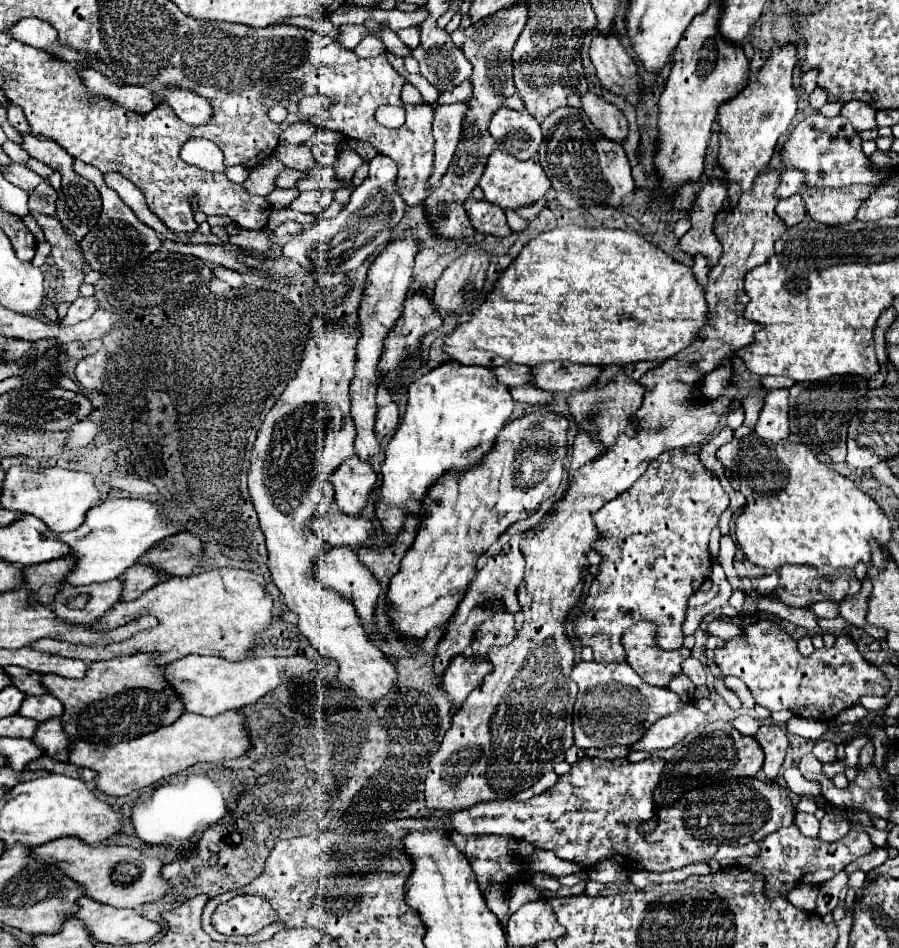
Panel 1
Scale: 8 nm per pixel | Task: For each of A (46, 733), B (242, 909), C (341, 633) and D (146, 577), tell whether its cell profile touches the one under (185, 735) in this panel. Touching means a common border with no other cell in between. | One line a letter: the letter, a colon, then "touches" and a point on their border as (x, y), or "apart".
A: touches (69, 750)
B: apart
C: apart
D: apart

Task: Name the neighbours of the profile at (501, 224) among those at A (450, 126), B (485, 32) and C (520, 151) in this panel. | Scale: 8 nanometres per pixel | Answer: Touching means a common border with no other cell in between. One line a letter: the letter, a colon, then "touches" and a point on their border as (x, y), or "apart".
A: apart
B: touches (468, 215)
C: apart

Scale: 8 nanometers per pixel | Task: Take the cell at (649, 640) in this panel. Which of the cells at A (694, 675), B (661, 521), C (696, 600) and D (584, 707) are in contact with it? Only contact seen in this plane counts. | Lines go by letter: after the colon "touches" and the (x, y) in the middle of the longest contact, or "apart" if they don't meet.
A: touches (683, 662)
B: touches (655, 636)
C: apart
D: touches (644, 680)

